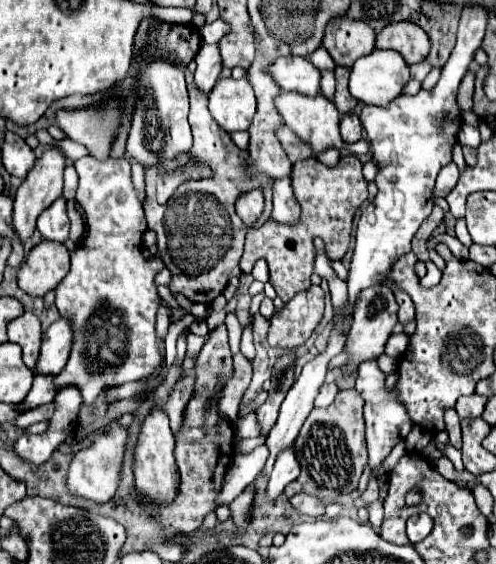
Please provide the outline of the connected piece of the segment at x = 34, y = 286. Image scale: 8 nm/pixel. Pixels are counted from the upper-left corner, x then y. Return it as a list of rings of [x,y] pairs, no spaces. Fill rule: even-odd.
[[[41,240],[17,272],[19,288],[31,296],[45,296],[69,272],[69,250],[61,242]]]

